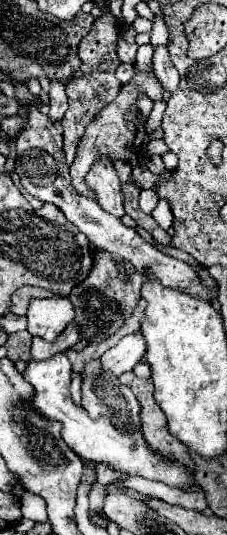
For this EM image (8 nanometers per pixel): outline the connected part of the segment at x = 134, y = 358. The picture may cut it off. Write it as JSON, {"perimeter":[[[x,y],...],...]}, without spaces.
{"perimeter":[[[140,332],[124,336],[114,348],[102,354],[100,364],[102,370],[110,370],[110,374],[120,376],[122,372],[132,370],[146,354],[146,342]]]}

